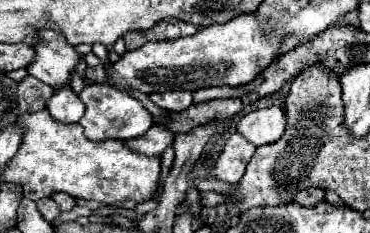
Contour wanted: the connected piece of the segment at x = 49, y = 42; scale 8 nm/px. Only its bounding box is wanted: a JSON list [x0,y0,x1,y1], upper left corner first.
[27,31,79,87]

